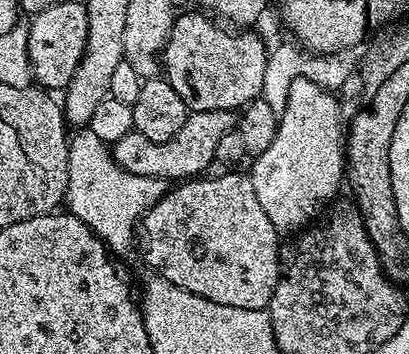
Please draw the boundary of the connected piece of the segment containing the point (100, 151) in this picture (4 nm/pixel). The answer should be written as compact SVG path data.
M79 129L70 136L69 185L65 207L70 214L76 215L82 223L112 252L132 250L137 239L140 219L154 203L167 194L168 180L154 179L148 175L138 175L120 167L108 144L103 143L89 129Z

